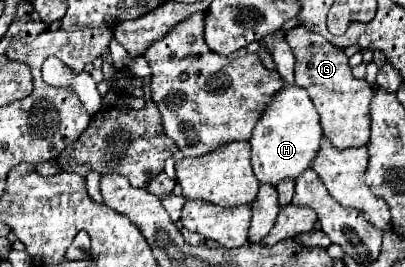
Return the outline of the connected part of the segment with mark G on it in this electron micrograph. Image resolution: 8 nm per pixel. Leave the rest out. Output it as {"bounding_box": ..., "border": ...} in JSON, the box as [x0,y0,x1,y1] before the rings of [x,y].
{"bounding_box":[285,26,375,148],"border":[[[297,26],[285,34],[287,44],[293,48],[295,54],[295,84],[305,88],[321,116],[321,126],[325,138],[335,148],[359,148],[369,144],[369,104],[375,92],[365,80],[353,78],[351,66],[343,50],[329,44],[317,32],[311,32],[305,26]]]}

